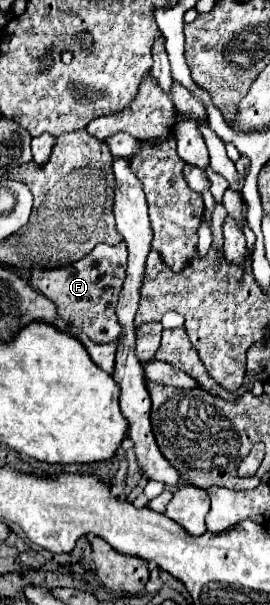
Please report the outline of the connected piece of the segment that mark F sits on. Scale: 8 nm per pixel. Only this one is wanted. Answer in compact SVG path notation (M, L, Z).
M120 242L116 246L108 244L98 244L88 256L82 260L64 266L64 268L54 268L54 270L32 270L30 284L48 296L60 316L72 324L72 328L80 328L92 342L106 344L106 342L116 342L116 336L120 334L120 324L114 316L120 284L124 282L124 272L126 272L126 244Z

